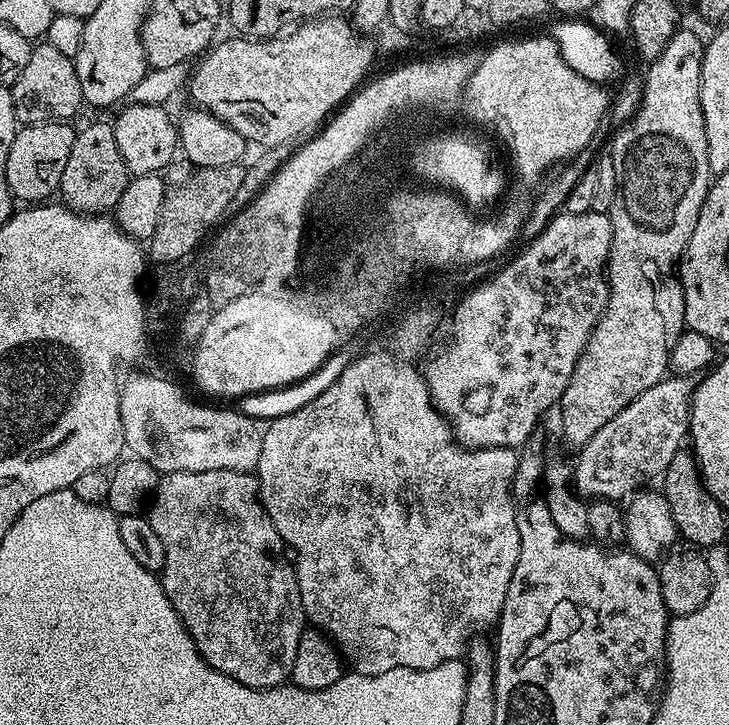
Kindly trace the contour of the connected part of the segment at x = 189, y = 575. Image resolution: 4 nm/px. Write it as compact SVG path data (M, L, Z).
M202 470L201 472L165 472L159 477L156 490L152 494L150 507L146 512L150 526L158 534L162 542L162 550L166 550L166 562L162 573L162 583L166 598L174 606L184 629L190 634L198 654L214 670L242 682L242 686L251 688L277 688L292 675L294 658L298 654L298 642L306 627L306 617L302 606L302 594L298 590L298 578L294 564L284 557L284 539L278 534L274 522L266 514L260 501L260 485L252 472L235 472L234 470Z

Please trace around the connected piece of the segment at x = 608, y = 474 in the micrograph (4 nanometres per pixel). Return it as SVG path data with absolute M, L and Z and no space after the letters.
M669 375L659 380L650 390L638 394L626 410L614 414L590 442L586 442L583 448L575 453L576 460L572 464L572 483L581 497L592 500L610 500L613 502L623 501L631 497L637 490L643 489L652 479L663 477L666 466L670 466L670 458L681 451L683 442L689 435L688 415L692 413L692 394L694 391L694 380L691 376Z

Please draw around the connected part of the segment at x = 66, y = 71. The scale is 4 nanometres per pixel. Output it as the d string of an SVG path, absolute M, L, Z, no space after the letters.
M40 42L33 47L30 62L22 69L22 74L10 86L12 105L17 121L21 125L45 124L51 120L71 121L72 115L84 104L82 86L78 86L78 70L73 57L61 54L55 46Z

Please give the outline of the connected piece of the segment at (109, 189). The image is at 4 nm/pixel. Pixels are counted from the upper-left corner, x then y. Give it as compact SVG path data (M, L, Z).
M111 123L88 124L77 131L74 146L66 170L62 170L62 182L58 192L63 203L73 212L81 214L104 214L115 209L122 190L126 190L130 173L122 154L118 154L118 142L114 142Z

